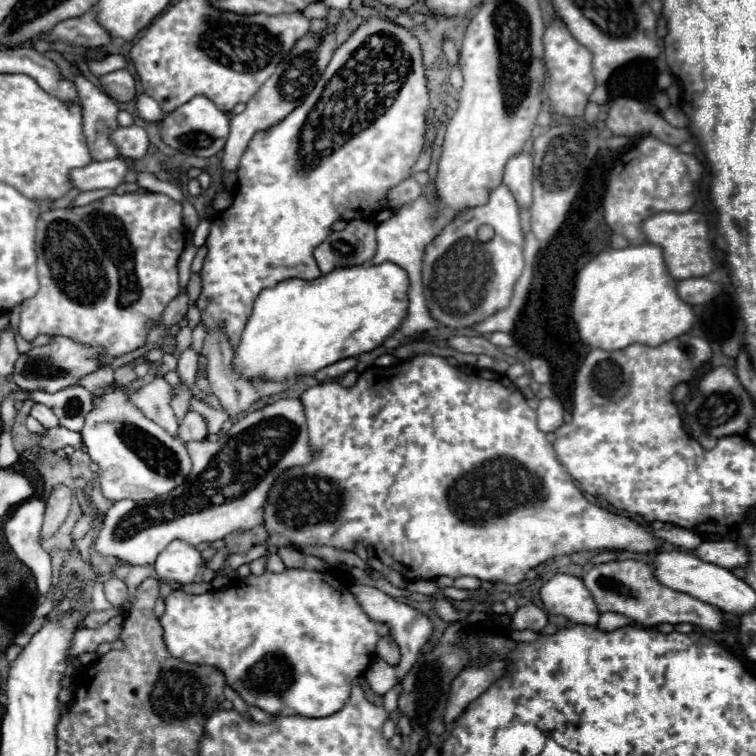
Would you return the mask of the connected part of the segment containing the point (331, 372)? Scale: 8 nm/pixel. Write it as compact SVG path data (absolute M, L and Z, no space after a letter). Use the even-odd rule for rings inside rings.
M355 357L341 359L341 361L333 363L333 365L327 365L327 367L319 369L319 371L317 371L313 377L315 377L317 381L331 381L331 379L337 379L337 377L345 375L347 371L355 369L355 365L357 365L357 359L355 359Z

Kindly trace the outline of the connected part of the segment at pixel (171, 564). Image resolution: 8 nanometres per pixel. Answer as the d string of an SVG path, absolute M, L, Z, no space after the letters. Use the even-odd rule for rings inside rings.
M173 541L159 553L153 567L161 581L179 581L185 585L195 581L203 563L201 553L193 545Z

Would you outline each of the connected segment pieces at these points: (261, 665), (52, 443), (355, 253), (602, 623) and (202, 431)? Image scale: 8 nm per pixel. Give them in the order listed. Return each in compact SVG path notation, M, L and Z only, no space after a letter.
M285 569L283 573L269 573L265 571L261 577L249 575L247 579L241 581L241 587L245 587L247 591L221 591L221 593L213 593L207 591L203 595L189 595L185 591L173 591L167 601L165 601L165 613L161 617L161 627L163 627L163 641L167 645L167 649L171 651L171 655L175 655L175 659L183 659L185 663L191 665L211 665L223 671L227 685L233 687L241 699L247 705L255 705L259 709L263 709L269 715L279 715L279 717L289 717L289 715L303 715L303 717L329 717L333 713L337 713L349 699L351 693L351 681L355 677L359 677L367 665L371 663L373 655L375 655L375 645L379 641L381 635L387 635L389 629L381 623L371 621L363 609L359 607L359 603L353 599L353 595L349 593L349 587L345 585L345 579L337 579L337 573L319 573L319 571L305 571L305 569Z
M55 427L55 429L49 429L47 435L43 435L41 445L49 451L57 451L57 449L63 449L65 445L81 447L81 439L79 439L79 433L75 431L69 431L65 427Z
M355 221L355 229L353 225L351 227L345 227L343 231L333 231L321 245L315 247L313 251L313 257L321 269L321 273L329 273L337 267L353 267L353 265L363 265L367 263L373 255L375 255L375 227L369 223L369 221Z
M603 613L601 619L599 619L599 623L597 623L597 627L603 629L603 631L615 631L615 629L625 627L629 623L631 623L631 619L627 619L625 615L619 615L619 613Z
M189 411L189 413L181 419L179 439L181 439L183 443L207 439L207 423L205 423L205 419L203 419L199 413Z

